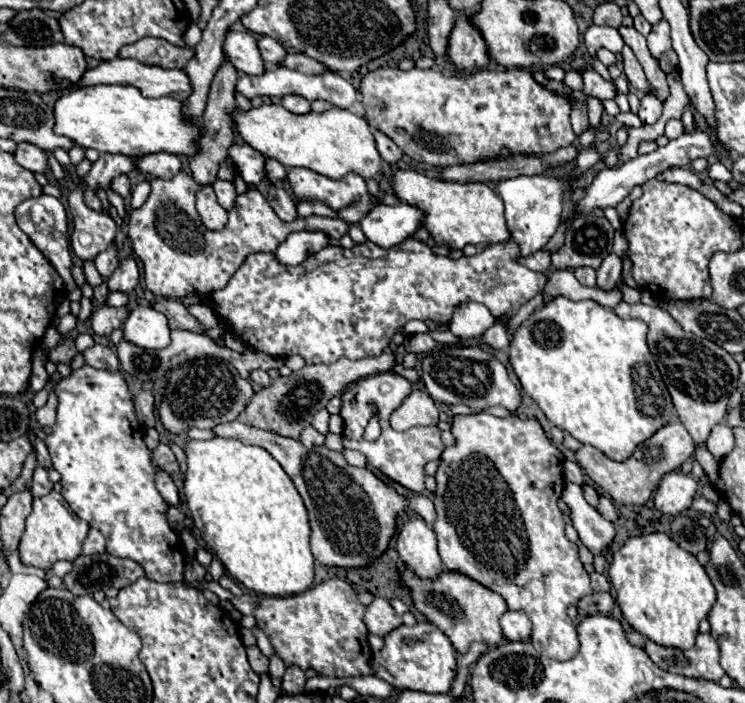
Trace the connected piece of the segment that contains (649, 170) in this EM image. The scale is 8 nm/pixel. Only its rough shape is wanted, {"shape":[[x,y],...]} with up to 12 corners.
{"shape":[[705,130],[683,134],[651,154],[601,170],[575,204],[591,214],[617,206],[633,186],[667,168],[709,158]]}

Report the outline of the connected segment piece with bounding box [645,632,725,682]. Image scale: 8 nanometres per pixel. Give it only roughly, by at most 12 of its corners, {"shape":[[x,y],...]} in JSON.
{"shape":[[709,632],[691,650],[645,650],[659,668],[713,682],[725,676],[719,646]]}

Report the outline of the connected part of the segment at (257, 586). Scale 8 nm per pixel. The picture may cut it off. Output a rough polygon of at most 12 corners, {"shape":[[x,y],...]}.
{"shape":[[189,440],[185,496],[245,588],[313,584],[307,508],[281,464]]}

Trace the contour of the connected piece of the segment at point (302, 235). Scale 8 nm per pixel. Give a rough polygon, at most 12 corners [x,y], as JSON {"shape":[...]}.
{"shape":[[293,232],[279,244],[279,264],[295,266],[327,246],[321,232]]}

